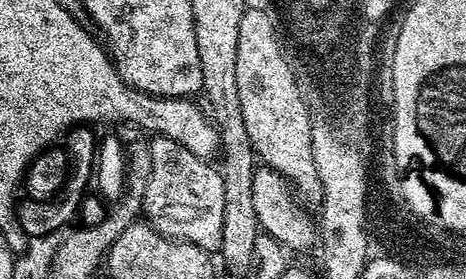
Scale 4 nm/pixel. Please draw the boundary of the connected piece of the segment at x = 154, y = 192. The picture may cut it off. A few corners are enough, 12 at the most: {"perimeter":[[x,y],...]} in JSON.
{"perimeter":[[172,137],[150,142],[142,211],[172,241],[222,247],[224,183]]}

